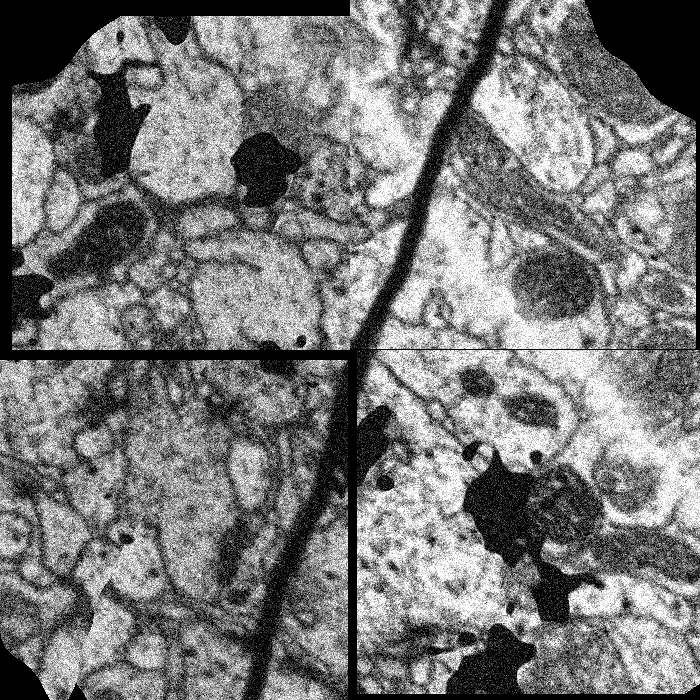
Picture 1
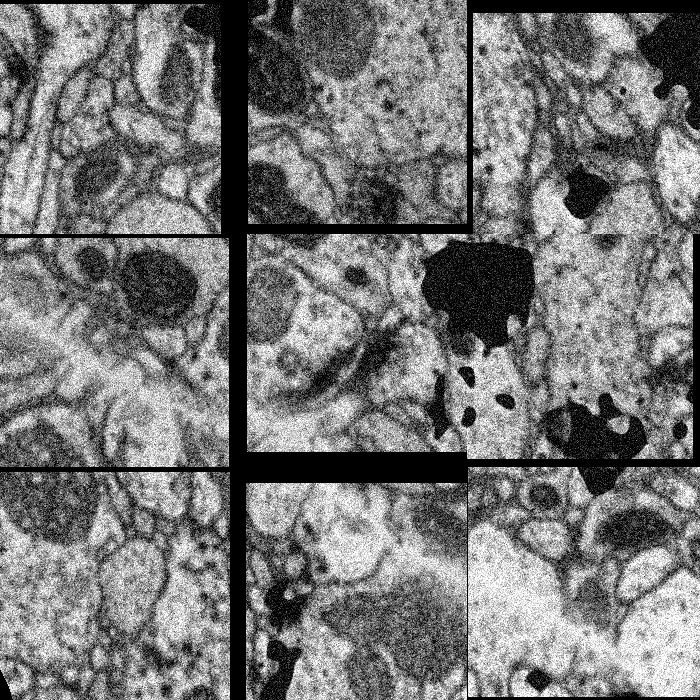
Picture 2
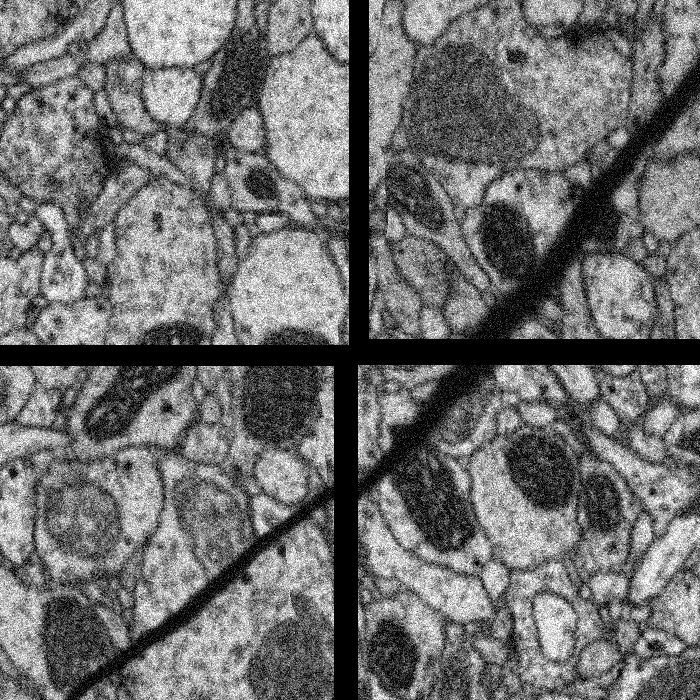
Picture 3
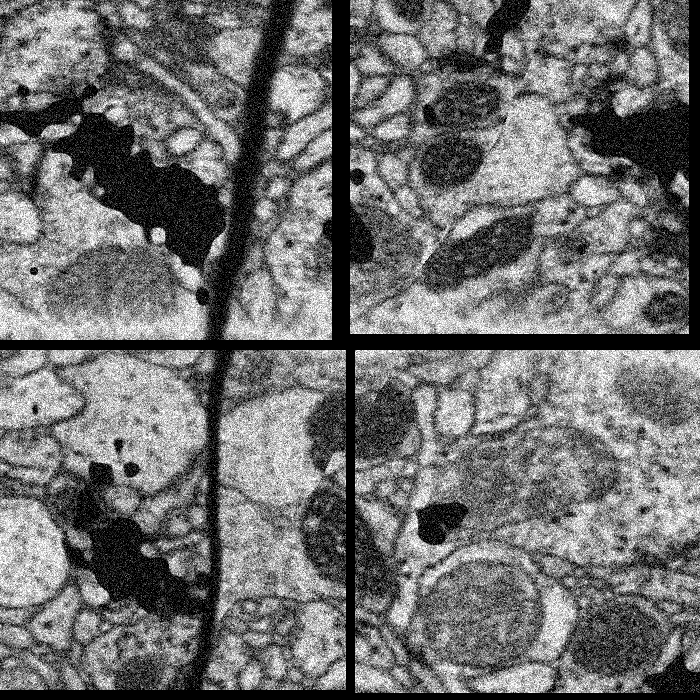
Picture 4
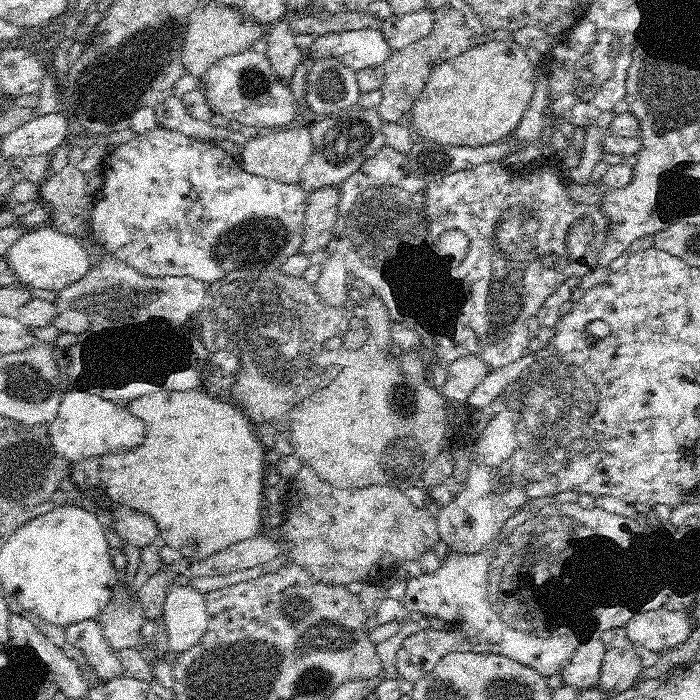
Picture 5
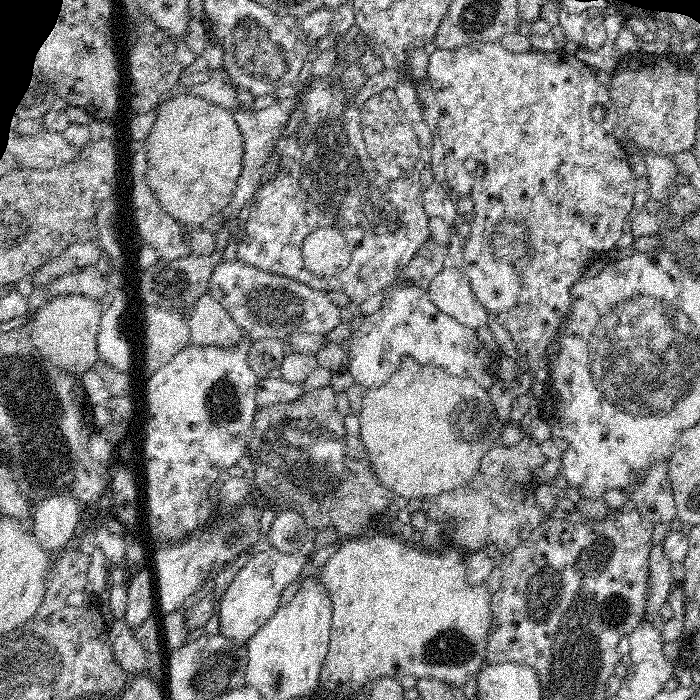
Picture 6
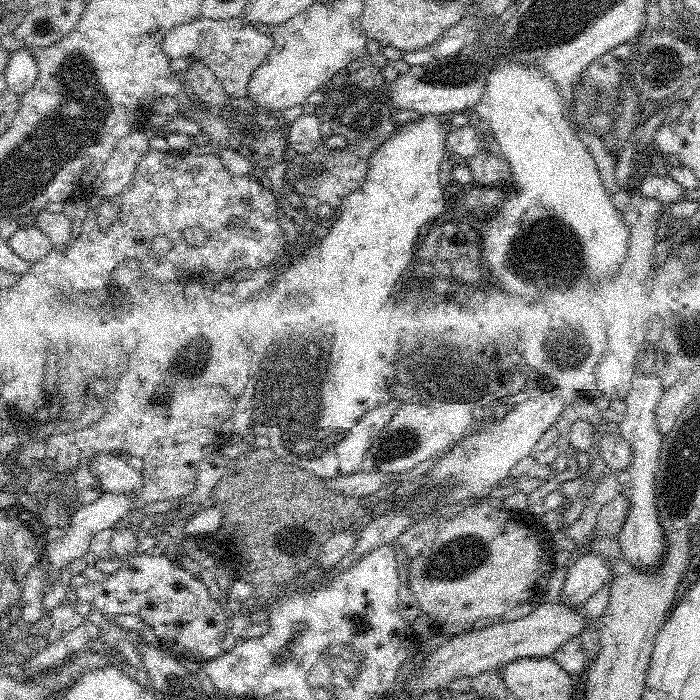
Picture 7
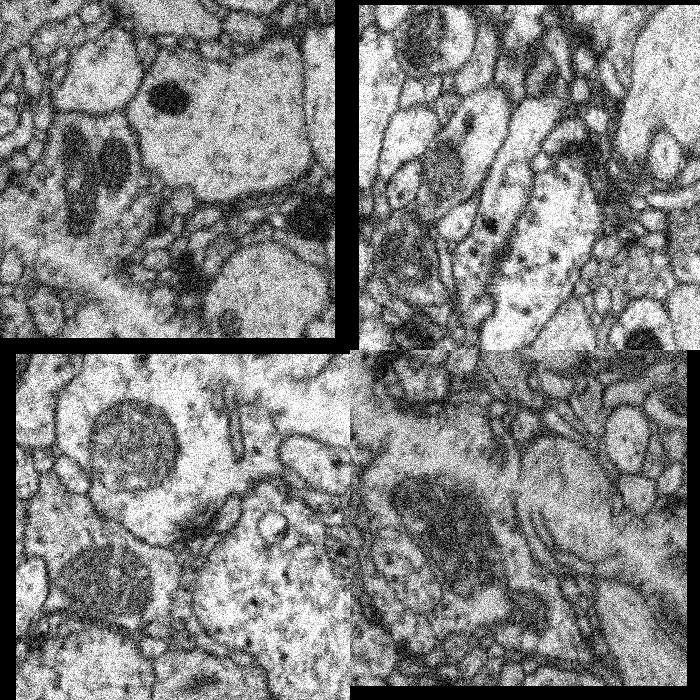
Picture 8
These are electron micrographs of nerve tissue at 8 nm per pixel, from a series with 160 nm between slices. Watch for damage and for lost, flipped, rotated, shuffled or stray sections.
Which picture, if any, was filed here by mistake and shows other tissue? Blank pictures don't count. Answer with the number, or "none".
7

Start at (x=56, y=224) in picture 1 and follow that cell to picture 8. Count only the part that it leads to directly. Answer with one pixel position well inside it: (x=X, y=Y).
(x=105, y=74)

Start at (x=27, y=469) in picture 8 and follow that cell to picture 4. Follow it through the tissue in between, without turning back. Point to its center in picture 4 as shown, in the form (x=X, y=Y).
(x=614, y=645)

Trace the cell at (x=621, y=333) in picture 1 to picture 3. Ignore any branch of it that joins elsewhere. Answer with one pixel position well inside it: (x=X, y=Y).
(x=608, y=505)

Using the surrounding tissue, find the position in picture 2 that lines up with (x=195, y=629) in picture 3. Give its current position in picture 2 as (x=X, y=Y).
(x=444, y=48)

